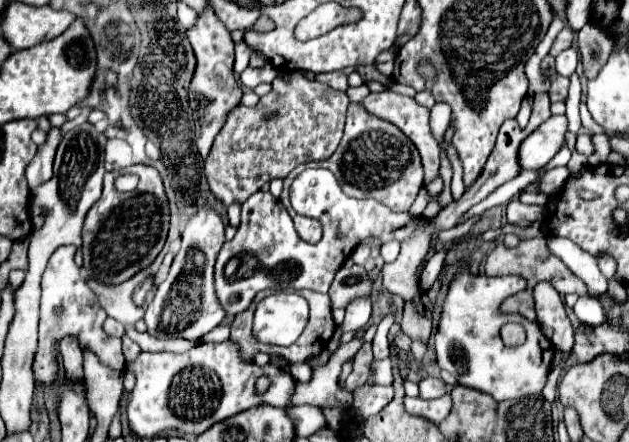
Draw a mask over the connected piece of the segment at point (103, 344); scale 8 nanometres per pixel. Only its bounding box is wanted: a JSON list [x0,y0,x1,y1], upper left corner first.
[35,245,125,385]

